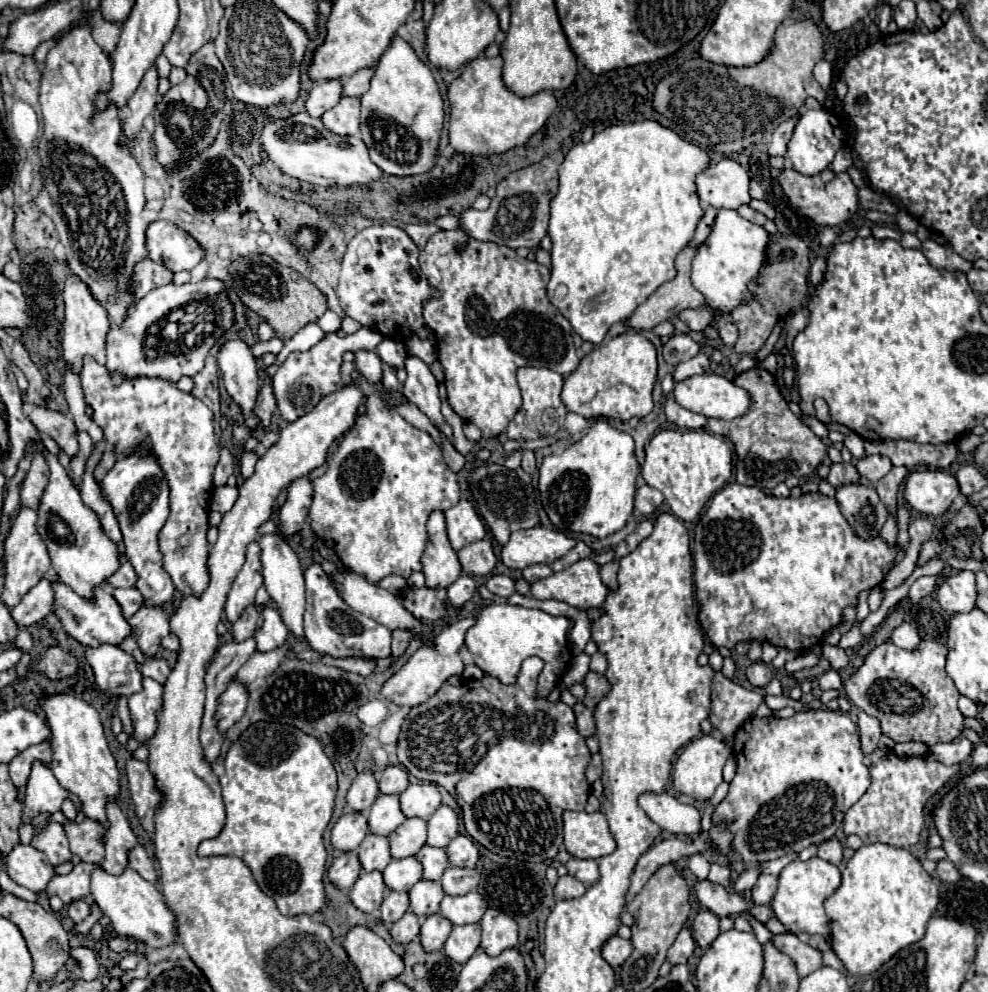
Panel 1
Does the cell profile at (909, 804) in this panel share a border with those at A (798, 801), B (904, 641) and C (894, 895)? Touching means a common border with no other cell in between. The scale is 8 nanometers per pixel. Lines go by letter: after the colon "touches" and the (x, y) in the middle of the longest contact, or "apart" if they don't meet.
A: touches (863, 794)
B: apart
C: touches (887, 843)

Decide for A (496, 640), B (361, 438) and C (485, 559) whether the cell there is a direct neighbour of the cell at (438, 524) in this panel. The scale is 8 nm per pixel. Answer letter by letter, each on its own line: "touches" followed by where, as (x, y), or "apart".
A: apart
B: touches (426, 535)
C: touches (459, 562)

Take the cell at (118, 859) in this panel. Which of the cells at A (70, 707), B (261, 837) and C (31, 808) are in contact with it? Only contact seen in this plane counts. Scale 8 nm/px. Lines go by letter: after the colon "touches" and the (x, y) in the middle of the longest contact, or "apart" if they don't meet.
A: touches (106, 811)
B: apart
C: apart

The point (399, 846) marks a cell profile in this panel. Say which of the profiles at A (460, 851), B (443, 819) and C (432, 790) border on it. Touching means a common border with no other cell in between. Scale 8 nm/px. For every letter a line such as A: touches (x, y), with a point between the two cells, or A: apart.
A: apart
B: touches (426, 831)
C: touches (417, 817)

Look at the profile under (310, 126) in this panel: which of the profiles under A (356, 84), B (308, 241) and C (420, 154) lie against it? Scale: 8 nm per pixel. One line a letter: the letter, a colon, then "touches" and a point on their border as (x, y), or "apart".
A: apart
B: apart
C: touches (369, 154)

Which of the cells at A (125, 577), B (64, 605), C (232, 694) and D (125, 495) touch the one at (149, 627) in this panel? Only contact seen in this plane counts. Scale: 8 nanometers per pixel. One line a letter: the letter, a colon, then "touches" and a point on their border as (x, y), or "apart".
A: apart
B: touches (131, 626)
C: apart
D: touches (157, 604)

